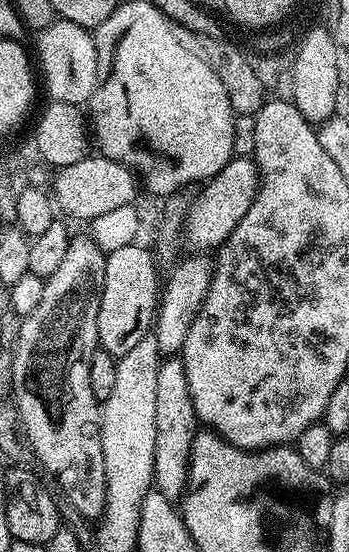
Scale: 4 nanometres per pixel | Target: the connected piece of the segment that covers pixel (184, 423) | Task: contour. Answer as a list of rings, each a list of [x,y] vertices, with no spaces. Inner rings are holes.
[[[167,356],[157,368],[157,397],[153,425],[157,427],[157,444],[153,444],[154,489],[171,502],[178,503],[187,490],[187,469],[191,463],[191,449],[197,433],[197,419],[189,384],[185,380],[182,357]]]

